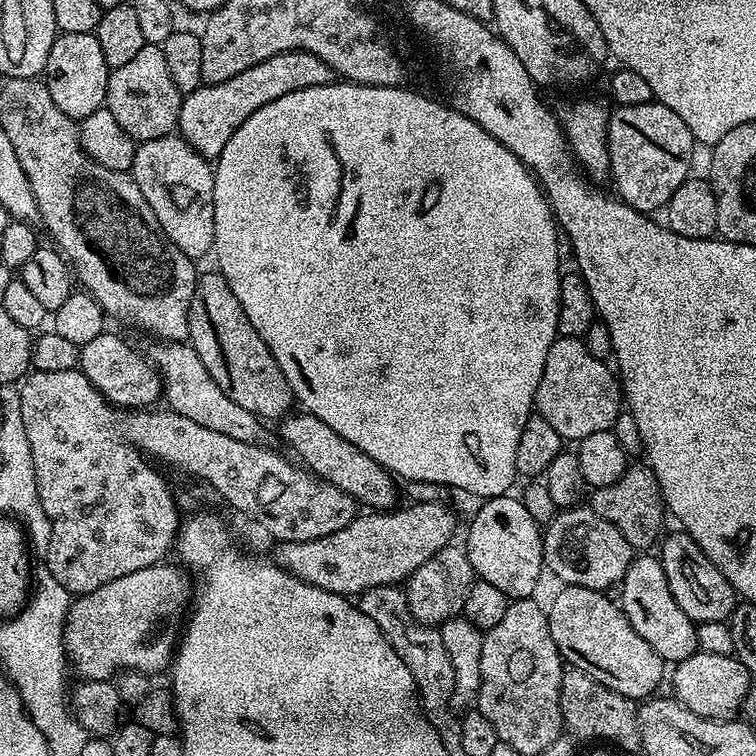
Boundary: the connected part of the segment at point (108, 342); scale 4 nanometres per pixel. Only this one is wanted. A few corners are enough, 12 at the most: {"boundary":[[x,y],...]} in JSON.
{"boundary":[[112,330],[79,345],[79,369],[117,408],[148,410],[160,372]]}

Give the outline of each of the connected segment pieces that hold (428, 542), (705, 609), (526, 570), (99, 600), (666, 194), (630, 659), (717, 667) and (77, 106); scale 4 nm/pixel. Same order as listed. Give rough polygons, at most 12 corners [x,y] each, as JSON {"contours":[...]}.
{"contours":[[[445,504],[365,511],[275,563],[349,598],[399,585],[453,543]],[[698,542],[659,545],[670,594],[691,620],[727,621],[738,597]],[[512,494],[468,528],[475,575],[526,600],[544,566],[541,525]],[[168,563],[73,599],[77,677],[171,665],[189,573]],[[659,102],[616,106],[610,180],[656,214],[689,179],[698,145]],[[569,584],[547,605],[565,665],[635,702],[666,662],[611,595]],[[697,651],[675,665],[671,695],[707,720],[741,715],[753,673]],[[62,32],[42,82],[79,122],[105,107],[109,71],[95,32]]]}

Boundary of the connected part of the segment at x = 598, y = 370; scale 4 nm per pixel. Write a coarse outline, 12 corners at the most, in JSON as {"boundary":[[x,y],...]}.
{"boundary":[[560,336],[534,408],[579,442],[622,411],[617,373]]}

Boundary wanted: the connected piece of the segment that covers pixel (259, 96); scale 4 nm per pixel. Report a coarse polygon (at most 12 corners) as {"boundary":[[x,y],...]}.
{"boundary":[[283,52],[201,83],[180,102],[179,135],[209,162],[266,102],[334,73]]}

